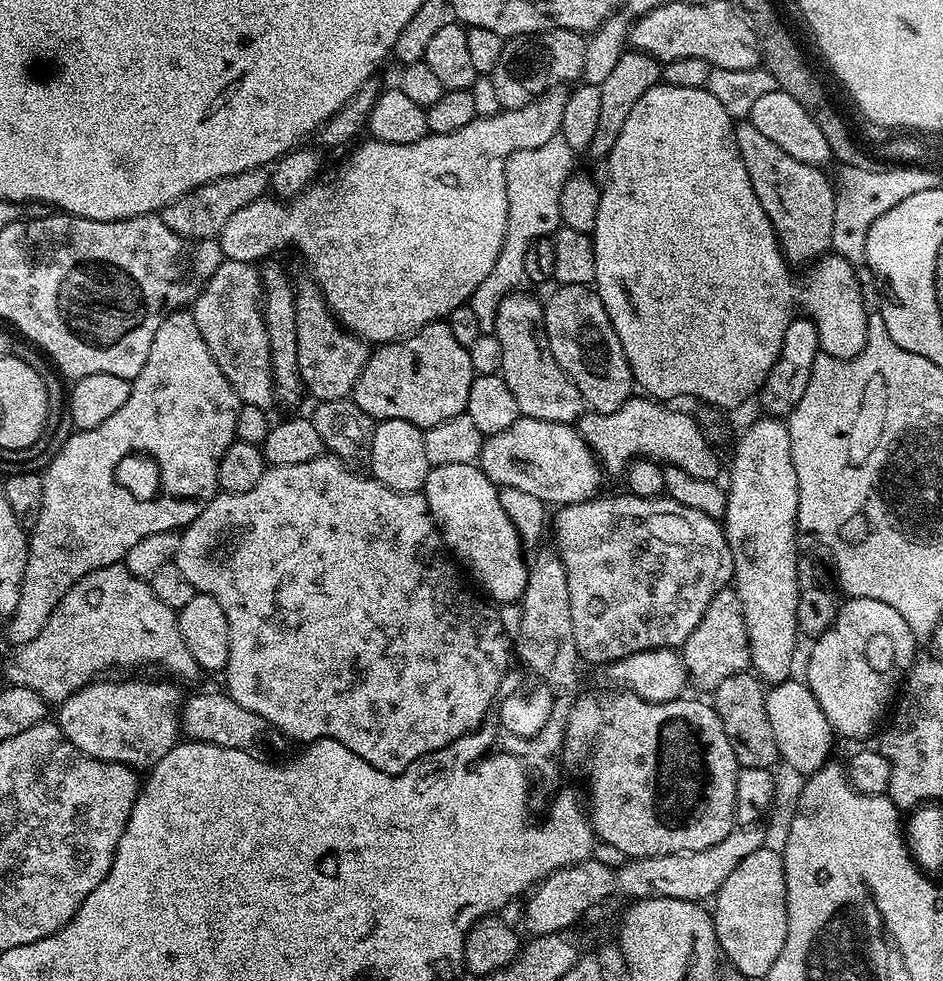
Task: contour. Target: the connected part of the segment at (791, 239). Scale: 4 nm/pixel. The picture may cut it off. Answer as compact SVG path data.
M737 123L735 129L742 162L746 162L746 174L750 174L750 186L754 186L762 210L766 210L766 218L770 218L785 260L792 266L819 261L832 248L836 204L833 181L832 184L828 181L823 167L800 162L752 123Z

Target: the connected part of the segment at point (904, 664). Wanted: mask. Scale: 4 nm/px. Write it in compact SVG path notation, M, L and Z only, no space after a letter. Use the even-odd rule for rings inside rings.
M853 596L837 607L830 630L815 637L811 644L806 683L814 698L818 698L818 706L822 706L833 733L848 740L866 739L877 731L880 712L889 711L913 660L917 659L918 637L906 626L902 614L886 606L886 602Z

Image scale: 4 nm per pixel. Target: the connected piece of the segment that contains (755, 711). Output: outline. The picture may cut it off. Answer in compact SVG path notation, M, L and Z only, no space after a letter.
M751 671L736 672L730 678L726 678L717 686L714 693L714 707L718 718L722 722L722 730L730 738L730 746L734 750L736 760L741 768L771 768L777 767L780 760L778 742L774 742L772 731L770 730L770 718L766 718L766 702L764 697L766 688L763 683Z

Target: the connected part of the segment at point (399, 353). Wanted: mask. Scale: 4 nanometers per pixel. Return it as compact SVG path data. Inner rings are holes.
M435 320L404 340L379 345L369 355L362 374L358 374L358 382L350 398L376 422L401 420L423 429L438 426L438 422L446 422L446 418L465 415L474 379L472 355L469 349L462 346L462 342L454 339L454 334L450 334L450 326L444 320Z

